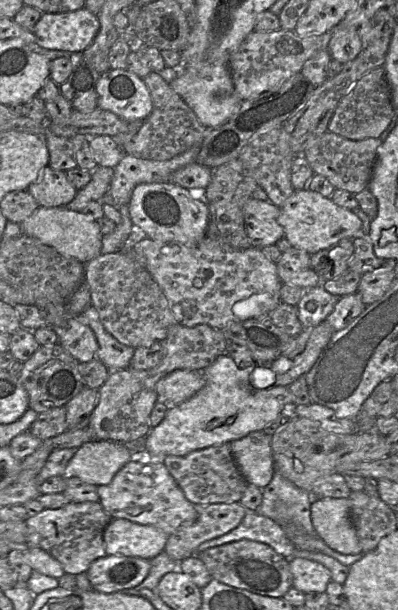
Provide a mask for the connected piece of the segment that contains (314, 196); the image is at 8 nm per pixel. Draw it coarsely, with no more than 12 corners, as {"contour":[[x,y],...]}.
{"contour":[[294,190],[279,223],[310,255],[363,237],[362,222],[330,198]]}

